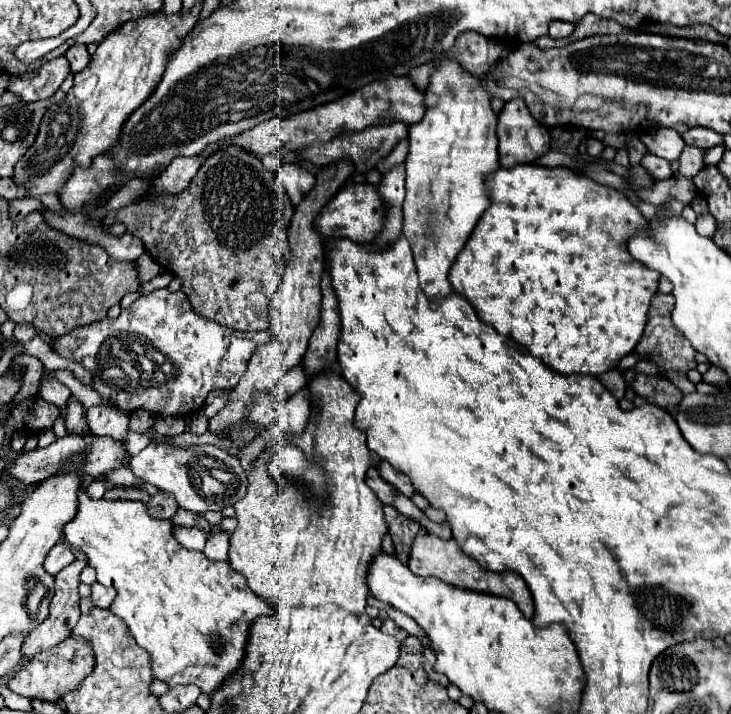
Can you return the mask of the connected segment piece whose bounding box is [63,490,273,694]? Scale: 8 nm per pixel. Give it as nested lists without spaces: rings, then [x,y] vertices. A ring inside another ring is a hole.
[[[85,490],[77,492],[77,500],[77,514],[65,524],[63,534],[71,546],[83,550],[89,566],[97,570],[97,582],[117,588],[117,600],[109,610],[125,620],[129,634],[149,652],[153,676],[165,680],[169,686],[197,684],[201,692],[213,694],[223,678],[241,664],[251,620],[259,614],[271,614],[271,606],[259,598],[247,586],[245,576],[233,572],[227,562],[213,562],[203,552],[181,548],[181,544],[173,540],[173,522],[151,518],[143,502],[93,500]]]

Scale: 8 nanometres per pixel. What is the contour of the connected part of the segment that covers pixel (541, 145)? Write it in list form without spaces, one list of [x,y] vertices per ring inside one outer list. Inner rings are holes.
[[[521,96],[505,102],[497,124],[501,168],[529,164],[543,156],[549,150],[549,142],[546,142],[542,131],[539,121],[529,116],[527,104]]]

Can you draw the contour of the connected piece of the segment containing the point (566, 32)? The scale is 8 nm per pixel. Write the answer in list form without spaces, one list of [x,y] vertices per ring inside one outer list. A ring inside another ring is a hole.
[[[551,22],[549,26],[549,36],[551,38],[569,38],[575,30],[575,24],[571,22]]]

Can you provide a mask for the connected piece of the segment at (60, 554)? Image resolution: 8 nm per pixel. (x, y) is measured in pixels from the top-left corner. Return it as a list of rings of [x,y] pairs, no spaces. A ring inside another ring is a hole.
[[[55,544],[55,546],[51,548],[51,552],[47,554],[43,568],[45,568],[51,576],[55,576],[55,574],[61,572],[65,566],[69,566],[73,560],[75,560],[75,556],[73,556],[73,552],[69,550],[67,544]]]

